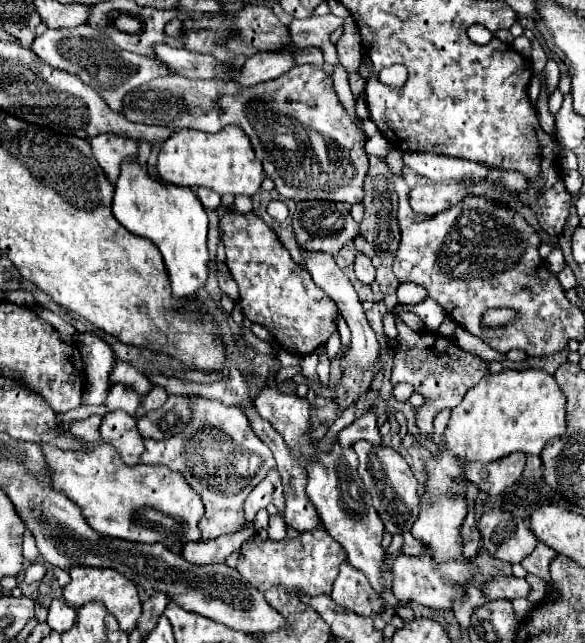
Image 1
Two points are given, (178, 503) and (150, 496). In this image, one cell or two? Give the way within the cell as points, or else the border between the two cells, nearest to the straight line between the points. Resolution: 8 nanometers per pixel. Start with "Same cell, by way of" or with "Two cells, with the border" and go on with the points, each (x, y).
Same cell, by way of (164, 497)

